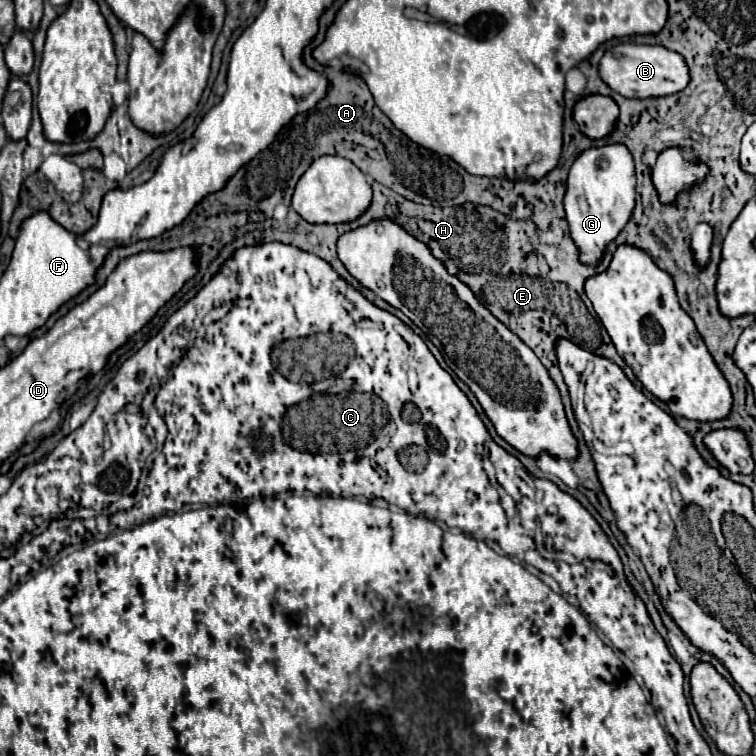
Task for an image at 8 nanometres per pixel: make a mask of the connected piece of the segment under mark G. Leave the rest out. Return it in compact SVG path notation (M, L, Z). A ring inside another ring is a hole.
M606 145L584 151L572 165L566 185L566 219L570 237L578 247L580 263L596 267L606 247L618 237L634 211L634 161L624 145Z

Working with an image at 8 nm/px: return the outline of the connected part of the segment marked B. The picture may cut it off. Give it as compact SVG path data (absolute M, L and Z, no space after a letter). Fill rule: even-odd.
M620 43L614 49L606 51L600 61L600 77L610 89L618 91L624 97L634 99L674 95L690 83L690 71L680 53L670 51L662 45L634 45L634 43Z

